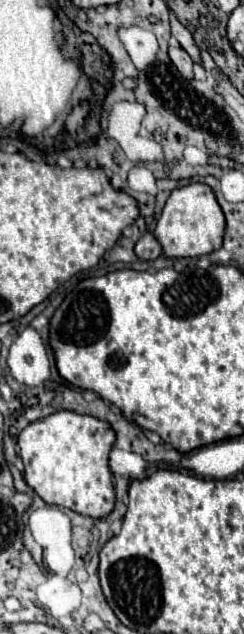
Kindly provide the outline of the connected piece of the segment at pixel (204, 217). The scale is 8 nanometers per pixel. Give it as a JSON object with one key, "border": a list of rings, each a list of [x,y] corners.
{"border":[[[197,182],[171,192],[155,228],[155,238],[161,242],[163,254],[169,258],[203,256],[215,252],[223,244],[223,234],[225,234],[223,210],[215,200],[213,190],[207,184]]]}

